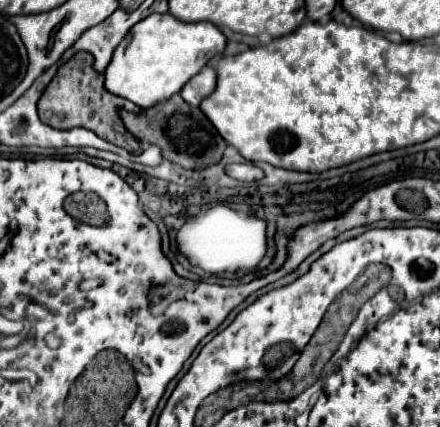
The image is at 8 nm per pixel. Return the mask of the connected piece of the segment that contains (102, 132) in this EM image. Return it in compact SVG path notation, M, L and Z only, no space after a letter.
M78 51L68 63L64 63L56 77L46 87L44 95L38 101L40 119L54 127L54 129L72 129L72 127L84 127L94 131L98 137L116 143L118 147L124 147L130 153L142 153L140 141L124 127L118 109L138 109L134 103L116 97L106 91L104 87L104 75L94 69L94 57L88 51Z

